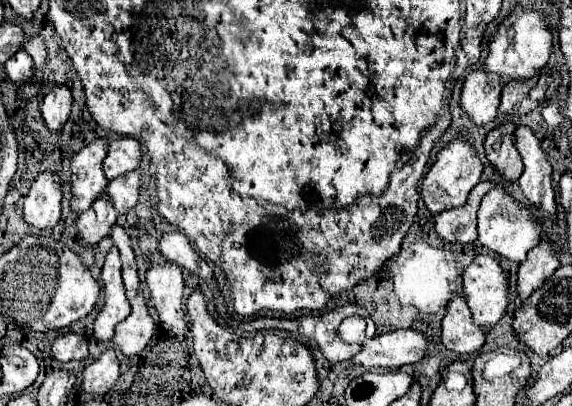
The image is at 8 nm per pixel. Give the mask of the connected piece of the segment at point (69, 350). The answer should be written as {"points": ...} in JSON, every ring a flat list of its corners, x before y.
{"points":[[75,332,59,334,53,342,53,356,59,362,71,362,71,360,83,360,87,358,87,338]]}

